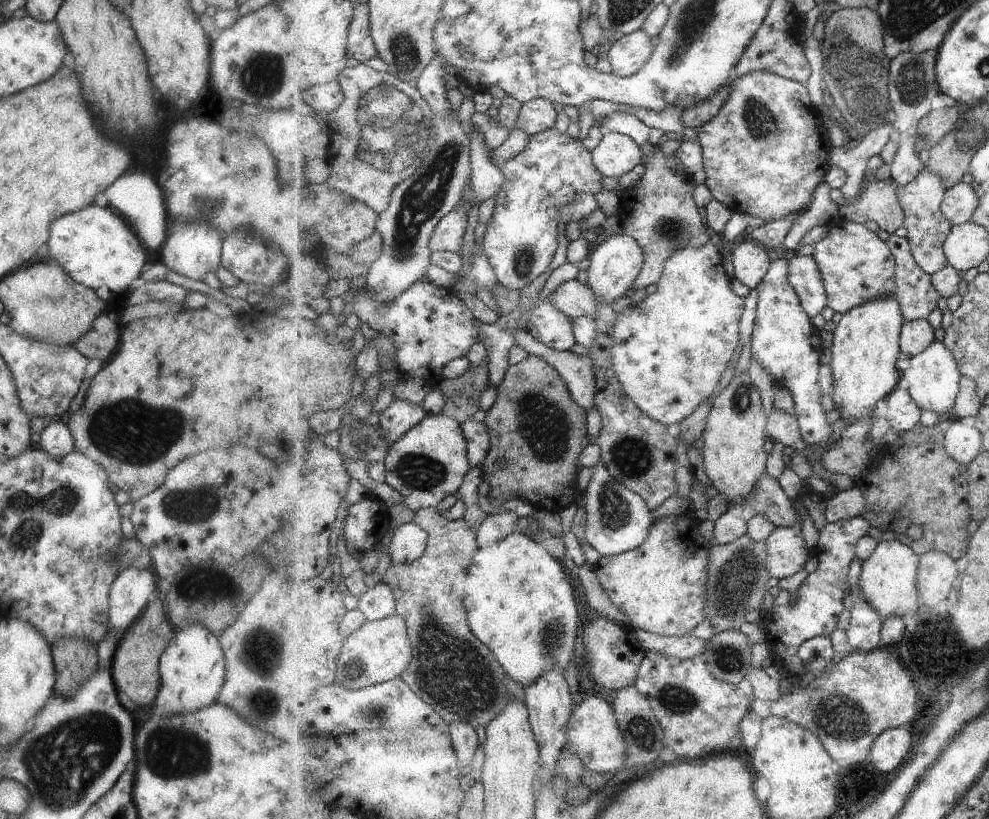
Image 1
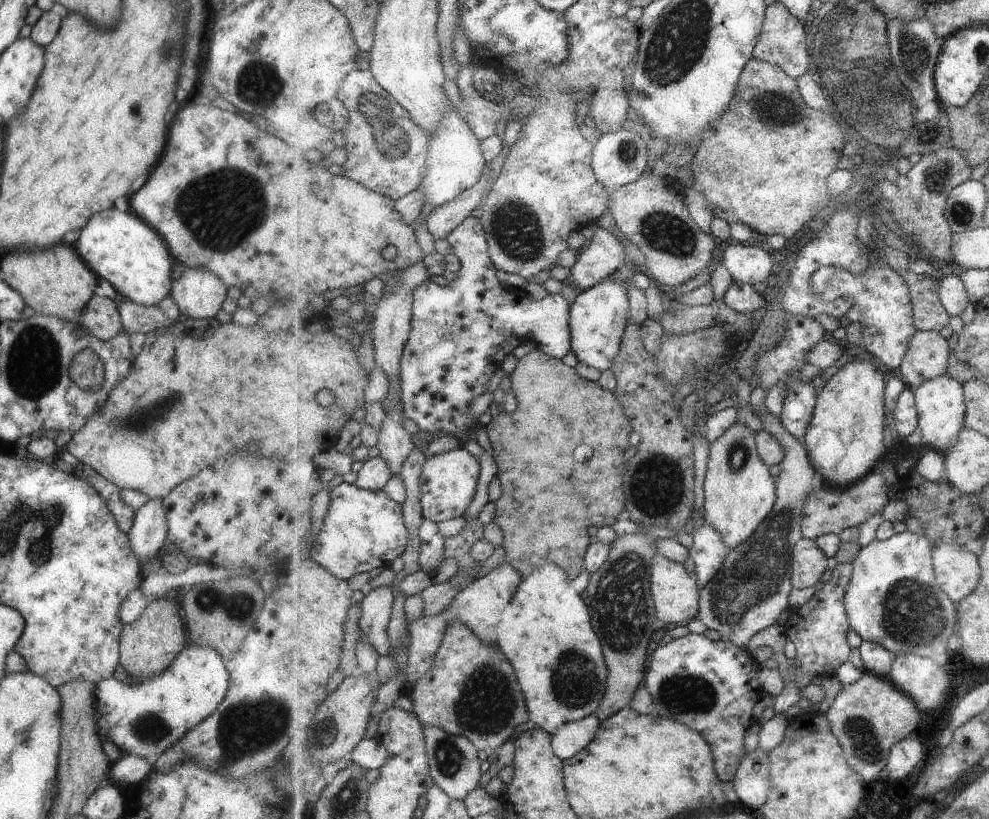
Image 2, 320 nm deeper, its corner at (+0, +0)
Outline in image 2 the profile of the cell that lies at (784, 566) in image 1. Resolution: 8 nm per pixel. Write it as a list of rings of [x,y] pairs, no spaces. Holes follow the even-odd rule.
[[[803,538],[793,548],[791,578],[794,588],[816,587],[827,572],[827,558],[813,539]]]

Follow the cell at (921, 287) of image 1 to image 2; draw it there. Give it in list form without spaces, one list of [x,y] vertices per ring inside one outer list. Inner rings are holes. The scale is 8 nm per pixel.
[[[911,256],[907,262],[904,278],[911,290],[915,328],[918,331],[939,333],[951,322],[951,316],[940,298],[941,276],[941,270],[925,258]]]

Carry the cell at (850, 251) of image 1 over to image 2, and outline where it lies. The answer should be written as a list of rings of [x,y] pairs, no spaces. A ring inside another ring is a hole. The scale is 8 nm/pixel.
[[[871,254],[871,270],[867,274],[852,276],[851,282],[841,283],[840,295],[851,298],[851,302],[861,310],[858,320],[861,326],[861,347],[879,358],[888,370],[897,370],[903,366],[905,354],[909,350],[911,338],[918,330],[915,328],[914,310],[910,296],[909,284],[890,264],[883,267],[879,263],[879,254]]]

